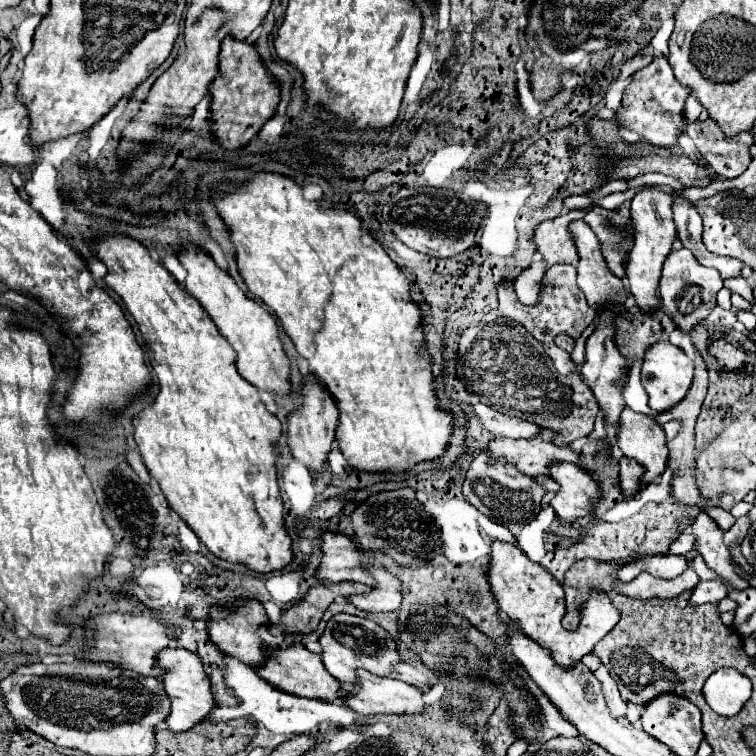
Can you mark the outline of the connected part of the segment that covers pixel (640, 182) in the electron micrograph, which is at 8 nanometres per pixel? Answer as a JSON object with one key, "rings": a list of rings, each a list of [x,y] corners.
{"rings":[[[649,173],[639,176],[639,178],[633,178],[633,180],[627,180],[627,188],[639,188],[639,186],[670,186],[676,190],[683,190],[685,186],[679,180],[672,176],[667,176],[661,173]]]}

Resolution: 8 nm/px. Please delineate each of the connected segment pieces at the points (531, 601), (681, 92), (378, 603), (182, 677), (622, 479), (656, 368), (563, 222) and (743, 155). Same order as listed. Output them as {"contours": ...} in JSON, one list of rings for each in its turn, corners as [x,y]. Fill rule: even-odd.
{"contours":[[[[495,540],[491,544],[491,554],[489,554],[489,570],[487,570],[487,582],[491,584],[491,592],[495,600],[499,602],[499,608],[515,622],[519,622],[519,628],[537,644],[543,648],[551,650],[555,662],[563,668],[573,666],[579,662],[585,654],[593,650],[593,646],[617,624],[619,612],[613,608],[611,600],[593,594],[581,612],[581,624],[575,632],[567,632],[561,626],[561,618],[565,614],[565,592],[563,586],[549,574],[545,572],[539,564],[529,560],[523,550],[519,550],[515,544]]],[[[665,56],[653,58],[653,62],[641,70],[637,70],[625,88],[623,104],[615,112],[615,122],[631,132],[637,132],[645,142],[659,148],[669,148],[677,142],[679,134],[687,126],[687,120],[683,116],[685,100],[689,96],[689,88],[685,88],[677,78],[673,76],[673,70],[669,68],[669,62]]],[[[369,564],[369,574],[375,578],[377,586],[365,594],[349,596],[347,602],[365,612],[395,612],[401,606],[401,582],[375,564]]],[[[163,648],[157,656],[157,664],[163,670],[163,674],[157,678],[163,682],[165,692],[171,700],[171,712],[165,718],[167,728],[173,732],[183,732],[193,728],[199,720],[203,720],[209,714],[211,708],[215,708],[215,698],[209,690],[209,680],[203,670],[201,658],[185,648]]],[[[621,458],[619,460],[619,486],[623,496],[633,496],[635,492],[639,492],[639,478],[643,474],[643,468],[629,458]]],[[[669,342],[651,344],[649,352],[645,352],[643,370],[641,370],[641,384],[649,394],[649,408],[653,408],[655,412],[665,412],[673,408],[687,394],[693,380],[693,370],[695,370],[695,364],[691,362],[691,358],[685,356],[681,348]]],[[[571,210],[559,218],[553,220],[545,220],[535,228],[535,246],[539,250],[539,254],[543,256],[547,268],[551,268],[553,264],[575,264],[577,262],[577,248],[567,232],[567,224],[575,218],[583,218],[585,212],[581,210]]],[[[707,118],[703,122],[691,122],[687,126],[687,136],[695,142],[705,162],[723,178],[737,178],[751,164],[749,148],[755,144],[753,132],[741,132],[729,138],[715,120]]]]}

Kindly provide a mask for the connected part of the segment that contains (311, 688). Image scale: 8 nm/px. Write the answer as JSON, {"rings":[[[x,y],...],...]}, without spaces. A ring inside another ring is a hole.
{"rings":[[[295,642],[287,648],[279,646],[269,646],[269,656],[265,656],[265,664],[261,668],[253,668],[257,676],[273,684],[275,688],[301,696],[301,698],[315,698],[315,700],[329,700],[329,702],[339,702],[345,696],[349,696],[349,690],[345,690],[323,666],[321,656],[309,652],[303,644]]]}

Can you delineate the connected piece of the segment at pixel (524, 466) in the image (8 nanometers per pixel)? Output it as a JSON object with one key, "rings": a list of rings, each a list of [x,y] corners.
{"rings":[[[541,428],[541,436],[533,436],[533,440],[513,440],[513,438],[493,438],[483,450],[489,452],[489,464],[497,460],[505,460],[515,464],[519,472],[527,476],[547,474],[547,466],[553,462],[573,462],[579,464],[579,454],[569,446],[555,446],[553,432],[549,428]]]}

